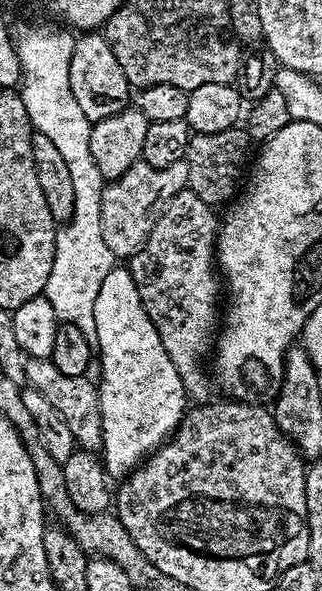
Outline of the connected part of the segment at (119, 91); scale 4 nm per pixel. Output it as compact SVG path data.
M86 32L75 41L68 80L72 88L72 96L76 104L80 104L80 112L84 112L84 116L92 124L108 116L116 116L116 112L131 105L130 81L124 76L124 68L120 68L120 60L116 60L108 40L101 33Z

